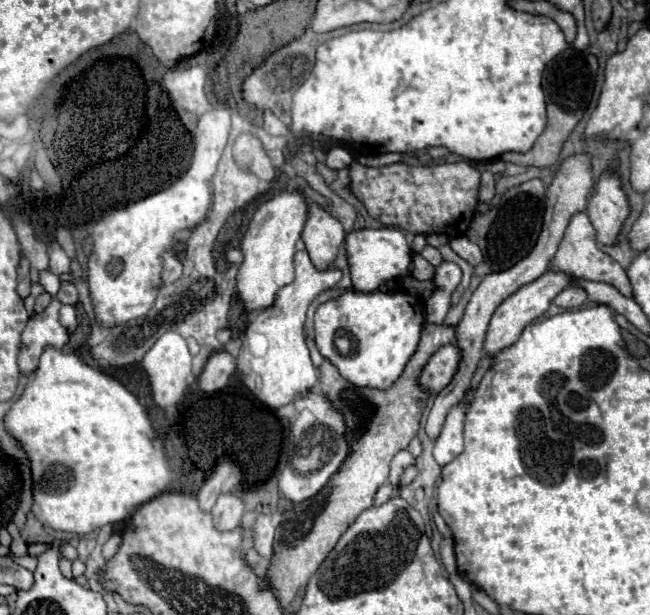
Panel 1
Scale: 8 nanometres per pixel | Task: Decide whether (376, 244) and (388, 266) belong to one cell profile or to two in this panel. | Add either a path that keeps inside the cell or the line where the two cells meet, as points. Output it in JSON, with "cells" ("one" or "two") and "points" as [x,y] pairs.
{"cells":"one","points":[[384,267]]}

